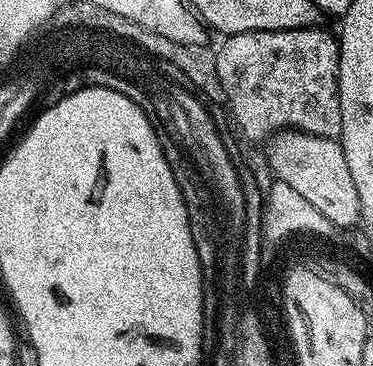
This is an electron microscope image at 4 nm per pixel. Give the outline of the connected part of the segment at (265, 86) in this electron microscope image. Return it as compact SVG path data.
M324 27L287 29L286 31L246 31L223 38L224 49L215 50L218 79L226 98L227 108L232 108L231 120L249 142L267 142L273 135L286 129L299 129L301 133L319 137L339 138L342 131L340 106L340 43Z

